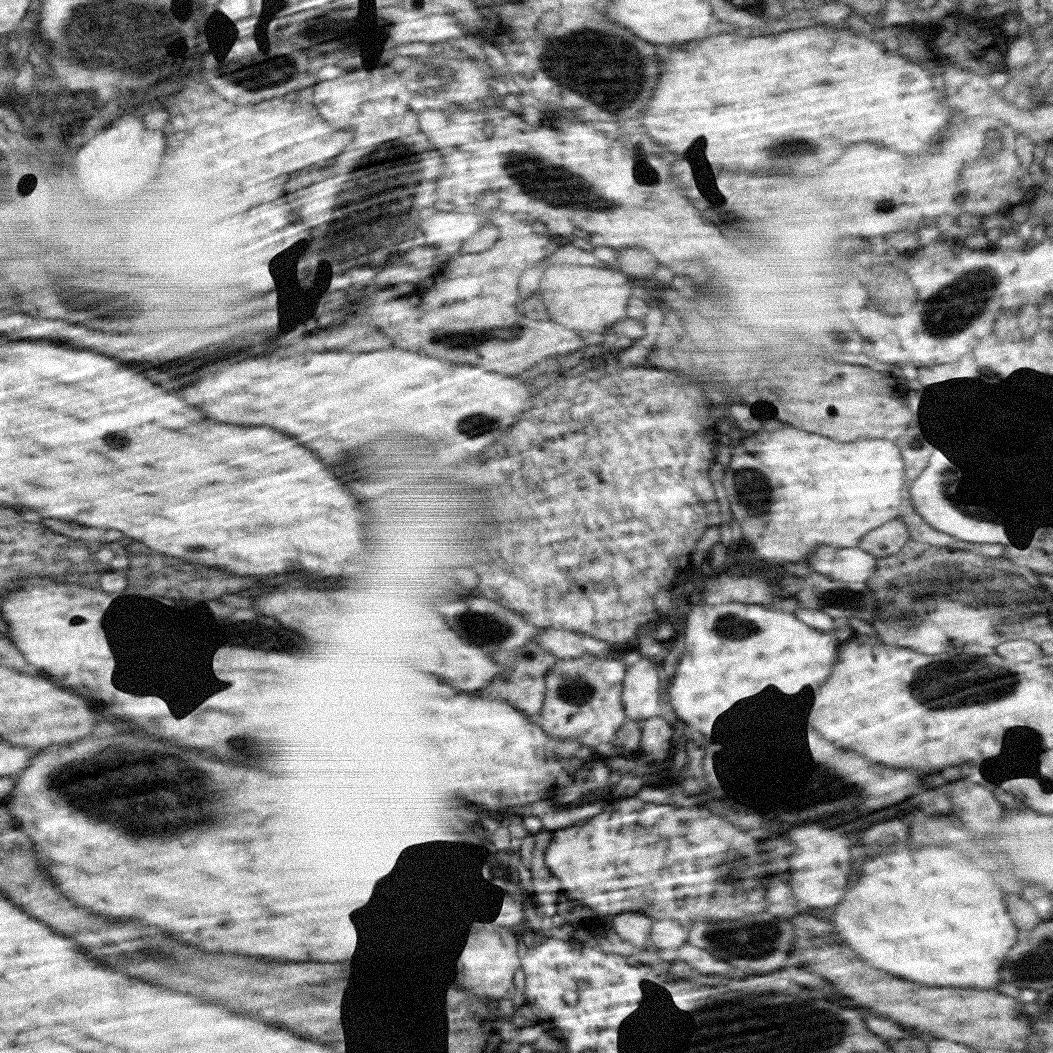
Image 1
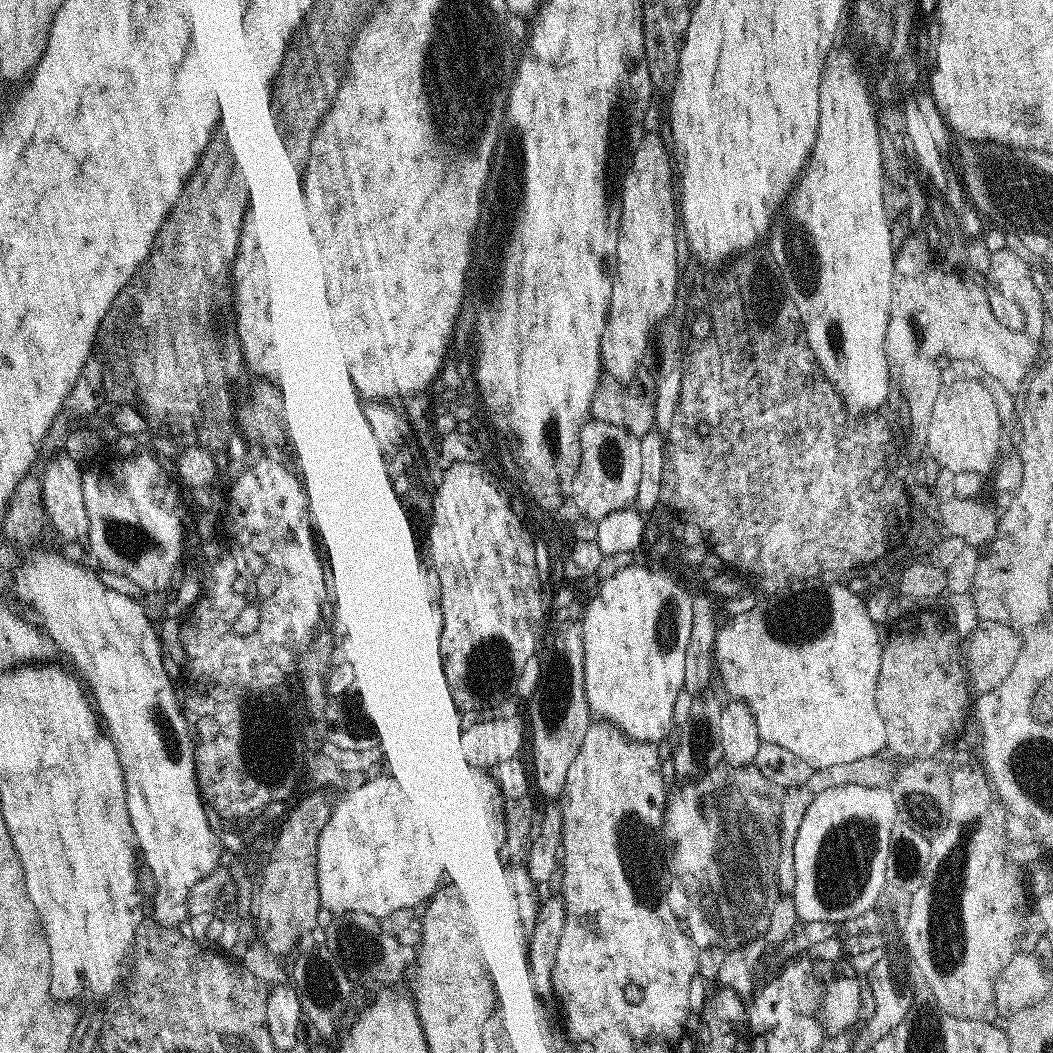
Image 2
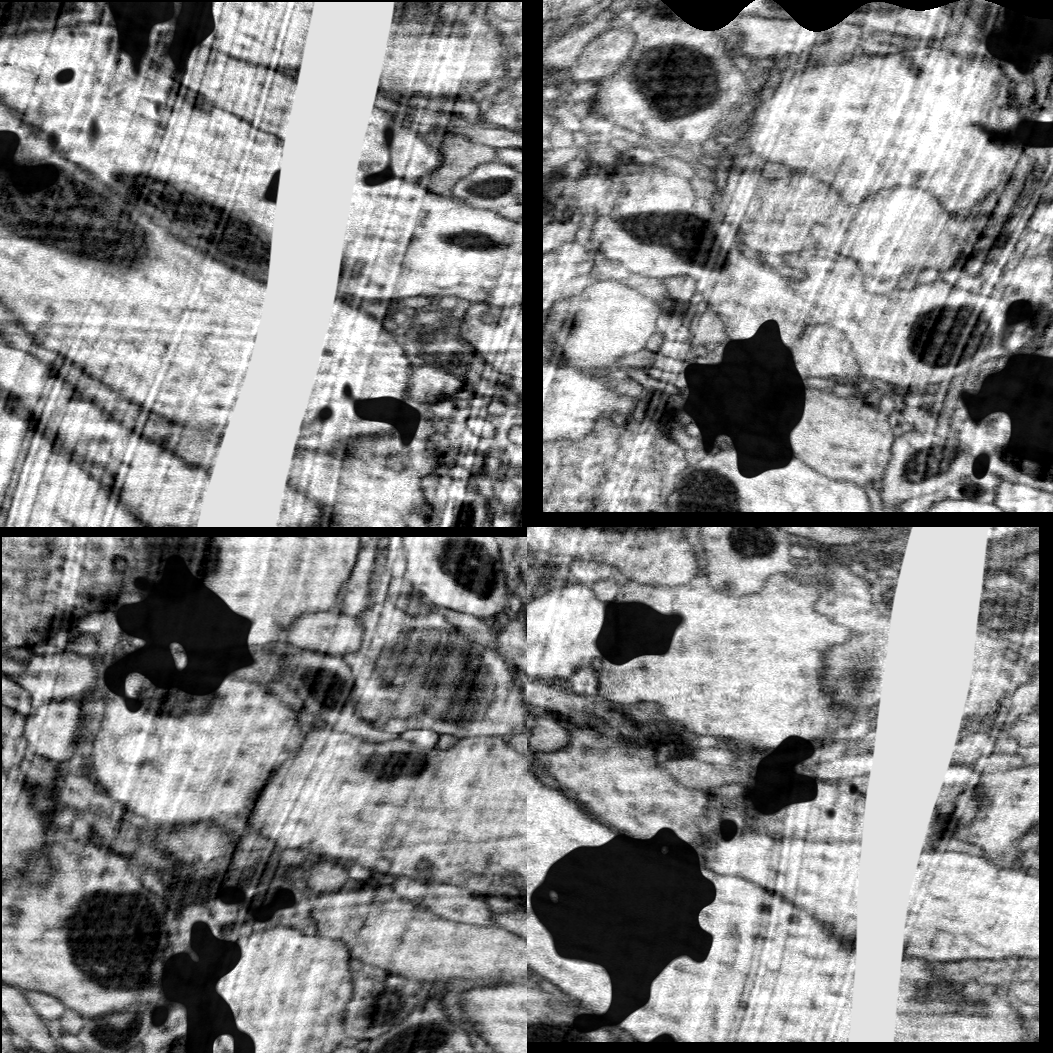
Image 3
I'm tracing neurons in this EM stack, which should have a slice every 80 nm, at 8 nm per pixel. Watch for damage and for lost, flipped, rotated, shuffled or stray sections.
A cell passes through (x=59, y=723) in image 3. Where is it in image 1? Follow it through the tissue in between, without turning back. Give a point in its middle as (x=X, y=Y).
(x=639, y=690)

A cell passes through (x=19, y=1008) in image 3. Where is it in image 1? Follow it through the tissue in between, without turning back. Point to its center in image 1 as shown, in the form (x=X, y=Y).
(x=636, y=927)

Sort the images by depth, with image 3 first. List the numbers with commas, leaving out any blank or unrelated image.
3, 2, 1

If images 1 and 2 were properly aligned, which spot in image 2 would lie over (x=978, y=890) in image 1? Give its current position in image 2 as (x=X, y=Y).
(x=420, y=875)

